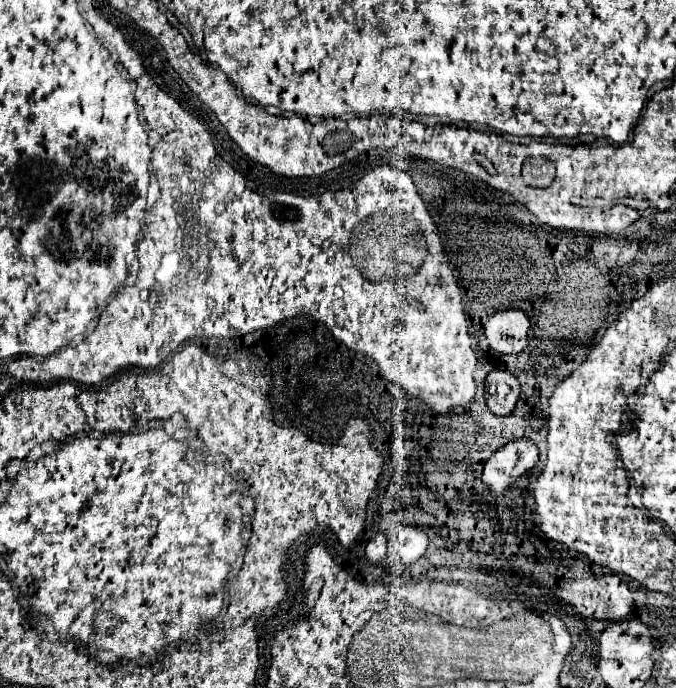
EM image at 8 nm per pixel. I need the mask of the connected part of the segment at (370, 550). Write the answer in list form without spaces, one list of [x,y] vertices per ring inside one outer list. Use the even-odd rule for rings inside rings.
[[[378,531],[370,537],[370,541],[366,545],[366,559],[370,563],[378,563],[384,559],[384,555],[386,555],[386,537],[384,537],[384,533]]]

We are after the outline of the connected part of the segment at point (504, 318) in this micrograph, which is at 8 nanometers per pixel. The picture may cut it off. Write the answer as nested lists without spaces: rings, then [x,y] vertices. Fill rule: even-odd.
[[[518,309],[500,311],[490,317],[484,331],[488,343],[498,353],[520,353],[528,343],[528,329],[532,321],[530,315]]]

